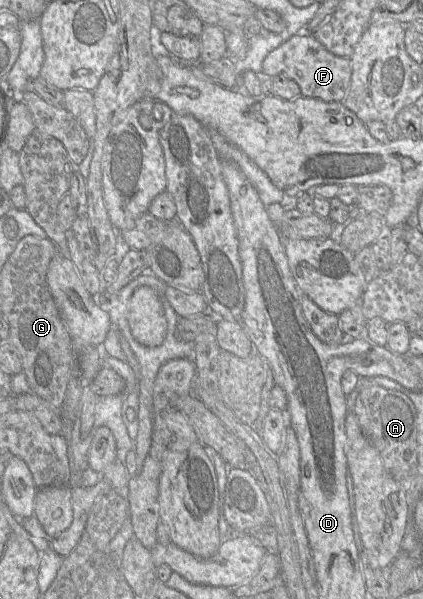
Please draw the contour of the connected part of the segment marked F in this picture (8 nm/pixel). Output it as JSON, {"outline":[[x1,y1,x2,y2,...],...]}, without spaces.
{"outline":[[311,33,293,35,263,60,262,75,274,77,284,74,300,87,301,96,320,99,324,102,342,102,348,92,351,80,349,58,338,57,329,52]]}

